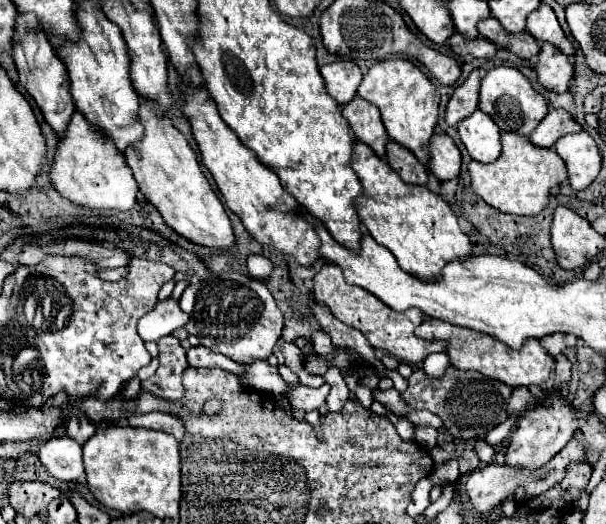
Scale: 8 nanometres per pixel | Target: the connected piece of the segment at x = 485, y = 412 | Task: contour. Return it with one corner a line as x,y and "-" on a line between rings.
449,365
447,373
439,379
427,377
421,369
415,369
409,377
409,387
401,395
413,409
429,409
439,415
445,423
445,429
457,439
483,439
489,429
497,427
507,419
507,399
513,387
499,381
491,381
475,371
459,371

